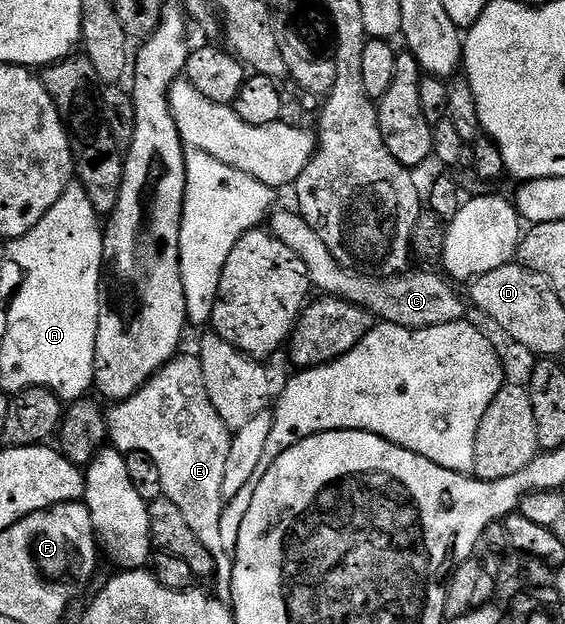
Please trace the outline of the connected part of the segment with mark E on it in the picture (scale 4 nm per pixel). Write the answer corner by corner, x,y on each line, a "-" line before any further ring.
178,353
159,372
155,372
151,376
151,380
147,380
147,384
143,384
143,388
139,388
139,392
135,392
127,400
110,405
105,415
105,423
109,429
108,441
111,443
112,449
122,452
143,452
147,456
151,456
151,460
155,460
155,468
159,468
159,476
163,480
163,495
171,500
171,504
175,504
175,508
179,508
179,512
183,512
183,520
187,520
187,524
191,527
191,532
195,532
195,536
199,536
199,544
203,544
203,548
207,548
207,552
211,552
213,557
213,577
211,579
212,593
218,600
229,604
233,601
233,593
231,592
231,584
227,577
227,565
224,562
223,544
219,541
219,520
223,520
223,508
225,502
222,499
223,492
223,468
227,464
227,452
229,451
230,431
225,429
224,422
219,420
219,416
215,412
215,408
211,404
211,400
207,396
207,388
203,384
203,368
201,367
201,359
196,353
185,354

